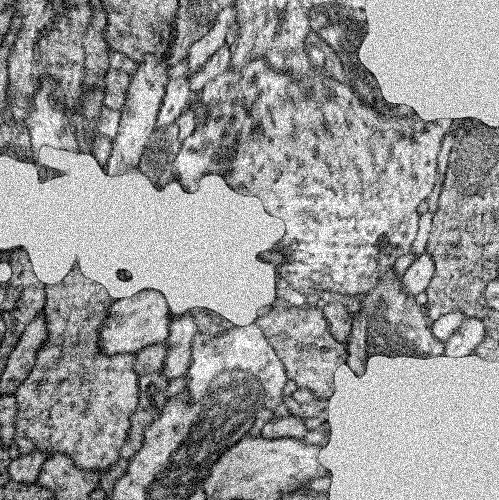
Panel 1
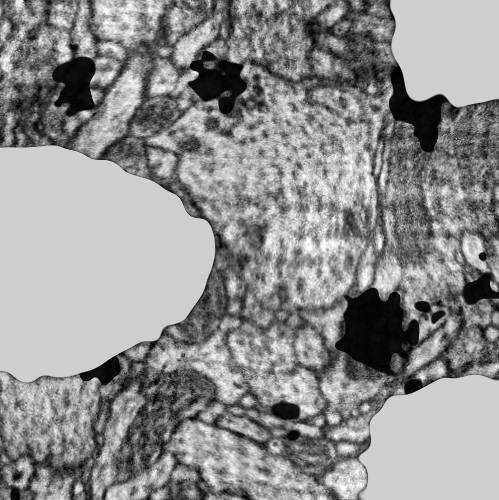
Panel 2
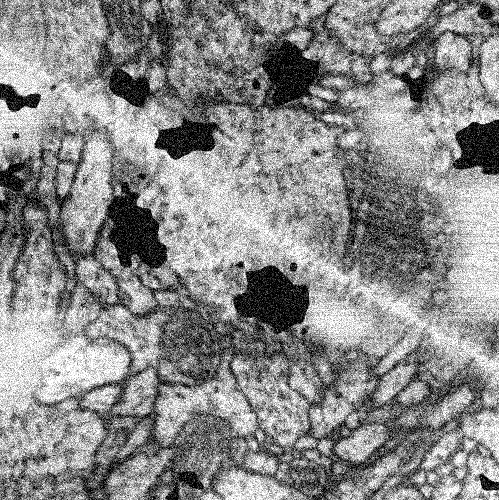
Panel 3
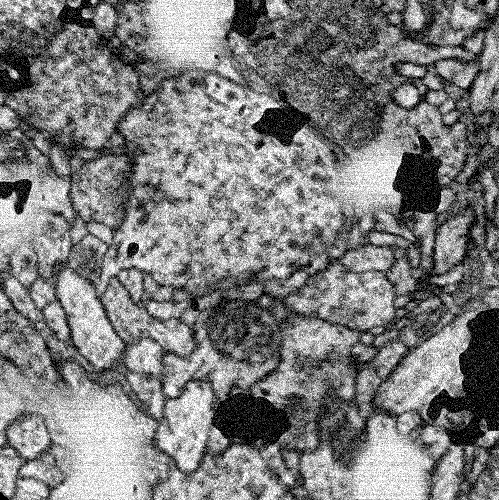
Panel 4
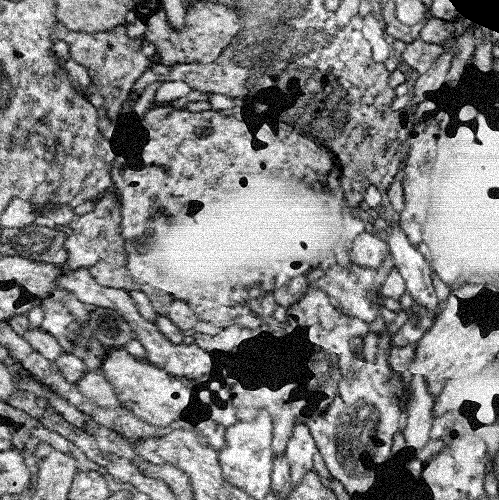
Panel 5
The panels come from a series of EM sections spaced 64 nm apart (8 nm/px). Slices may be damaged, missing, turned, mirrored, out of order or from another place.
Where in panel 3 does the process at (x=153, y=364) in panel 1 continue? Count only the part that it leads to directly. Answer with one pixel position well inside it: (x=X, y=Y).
(x=100, y=400)

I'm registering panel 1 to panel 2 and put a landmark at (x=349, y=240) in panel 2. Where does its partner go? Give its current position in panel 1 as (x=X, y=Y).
(x=379, y=260)

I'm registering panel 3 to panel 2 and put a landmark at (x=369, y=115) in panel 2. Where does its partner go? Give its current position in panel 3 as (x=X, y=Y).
(x=334, y=135)

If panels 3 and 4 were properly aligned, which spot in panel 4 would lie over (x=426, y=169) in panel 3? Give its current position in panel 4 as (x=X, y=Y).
(x=274, y=20)

